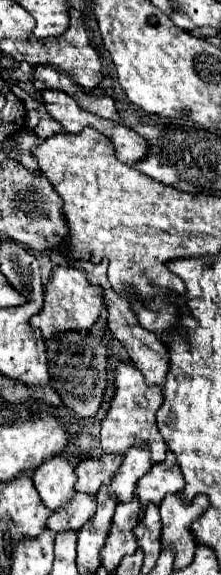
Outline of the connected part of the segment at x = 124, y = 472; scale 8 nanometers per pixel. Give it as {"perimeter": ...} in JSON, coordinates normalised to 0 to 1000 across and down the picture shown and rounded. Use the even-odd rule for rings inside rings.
{"perimeter":[[[593,777],[566,788],[566,798],[548,812],[529,816],[529,826],[511,830],[511,840],[493,840],[493,857],[529,864],[529,871],[584,871],[611,857],[611,840],[692,812],[674,798],[674,784],[656,777]]]}

